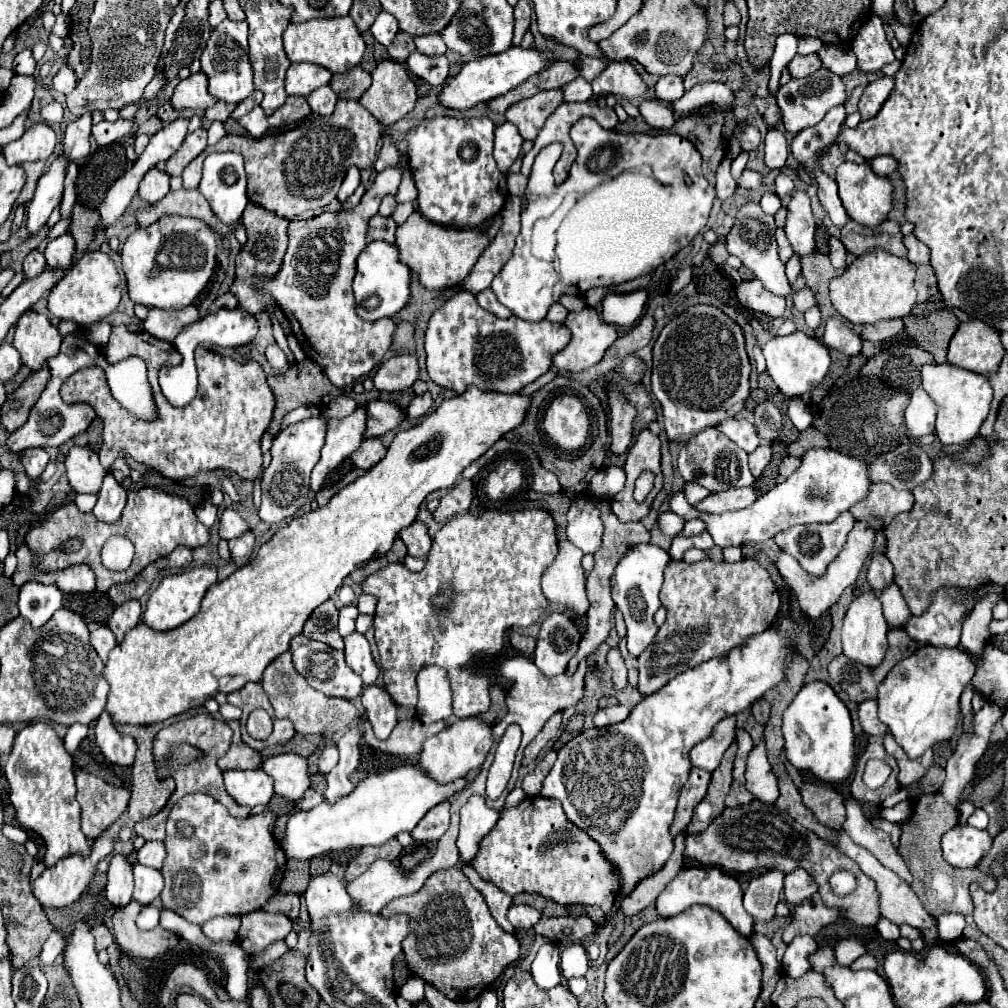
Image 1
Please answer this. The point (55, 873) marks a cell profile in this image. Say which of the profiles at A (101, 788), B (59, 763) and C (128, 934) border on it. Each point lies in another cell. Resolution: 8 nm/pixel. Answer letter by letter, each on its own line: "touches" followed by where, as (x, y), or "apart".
A: touches (99, 834)
B: touches (73, 853)
C: apart

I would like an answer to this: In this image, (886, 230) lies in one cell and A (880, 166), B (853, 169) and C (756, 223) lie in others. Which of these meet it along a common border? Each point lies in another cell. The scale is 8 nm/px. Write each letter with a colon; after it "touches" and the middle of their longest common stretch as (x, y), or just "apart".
A: apart
B: touches (867, 225)
C: apart

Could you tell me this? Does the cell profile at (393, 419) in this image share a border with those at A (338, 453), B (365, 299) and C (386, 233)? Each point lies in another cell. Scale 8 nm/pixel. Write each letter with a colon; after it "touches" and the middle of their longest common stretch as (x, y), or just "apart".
A: touches (365, 422)
B: apart
C: apart

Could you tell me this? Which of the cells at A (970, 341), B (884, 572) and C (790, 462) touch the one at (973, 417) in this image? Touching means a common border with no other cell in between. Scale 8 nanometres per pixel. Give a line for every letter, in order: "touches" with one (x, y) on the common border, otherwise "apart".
A: touches (966, 369)
B: apart
C: apart

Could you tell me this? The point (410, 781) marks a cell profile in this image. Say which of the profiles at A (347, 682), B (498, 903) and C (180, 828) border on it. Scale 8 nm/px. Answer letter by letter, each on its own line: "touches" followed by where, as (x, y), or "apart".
A: apart
B: apart
C: touches (281, 848)

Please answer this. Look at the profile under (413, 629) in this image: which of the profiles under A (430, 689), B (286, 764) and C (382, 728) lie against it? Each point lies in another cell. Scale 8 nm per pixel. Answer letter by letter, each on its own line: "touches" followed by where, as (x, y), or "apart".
A: touches (448, 680)
B: apart
C: touches (391, 698)

